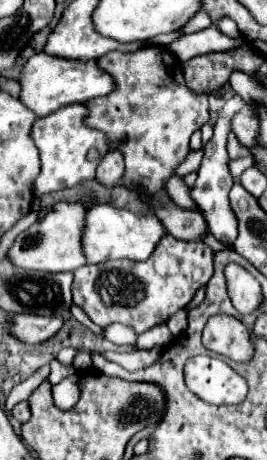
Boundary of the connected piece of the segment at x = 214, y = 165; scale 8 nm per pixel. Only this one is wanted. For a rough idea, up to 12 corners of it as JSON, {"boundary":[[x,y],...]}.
{"boundary":[[234,95],[218,109],[190,191],[208,231],[232,245],[238,221],[228,191],[226,139],[244,107]]}

